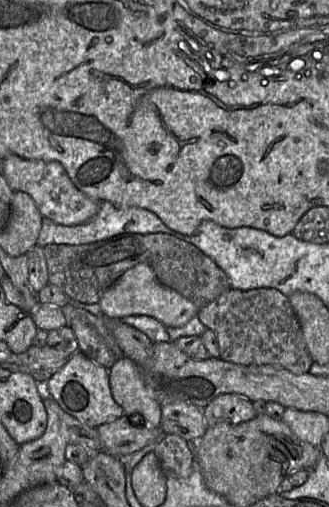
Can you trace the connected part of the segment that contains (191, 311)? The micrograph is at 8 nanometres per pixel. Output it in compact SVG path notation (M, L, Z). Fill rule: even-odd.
M138 263L125 271L108 288L99 301L102 315L108 320L121 320L129 315L147 315L156 318L166 327L180 327L198 315L200 307L172 288L159 282L153 268L147 263Z

